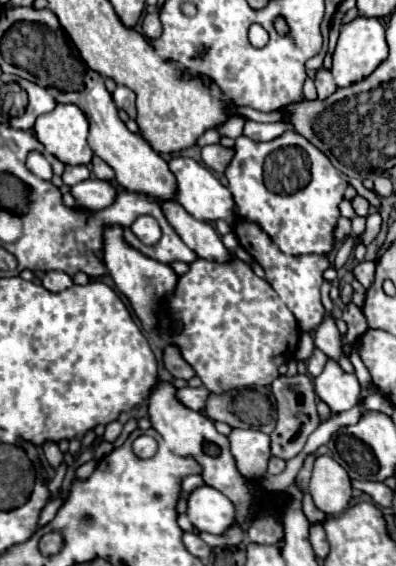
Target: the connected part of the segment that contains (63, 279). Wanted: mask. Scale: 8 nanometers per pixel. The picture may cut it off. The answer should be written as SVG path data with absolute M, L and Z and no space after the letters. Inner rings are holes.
M45 272L43 276L43 288L47 288L49 292L63 292L71 286L73 286L73 280L65 272Z

